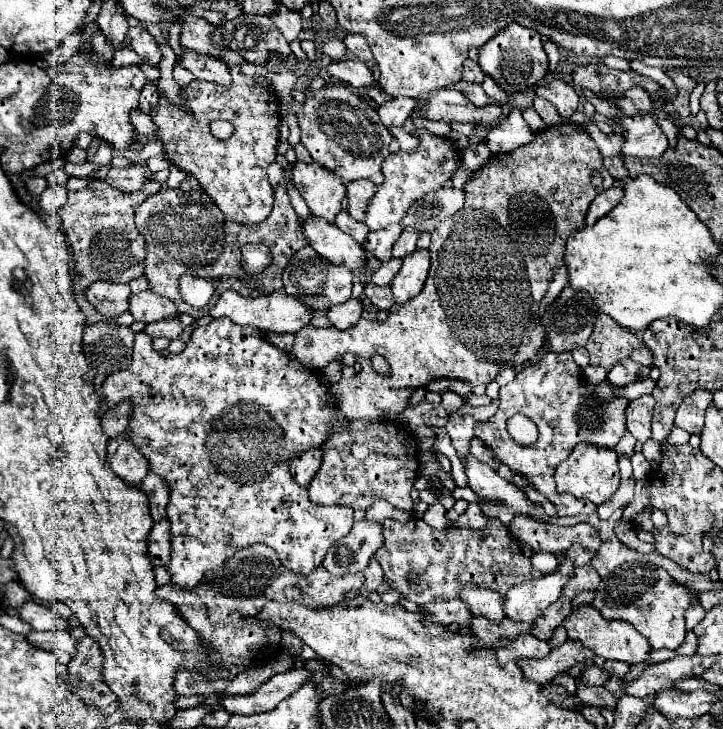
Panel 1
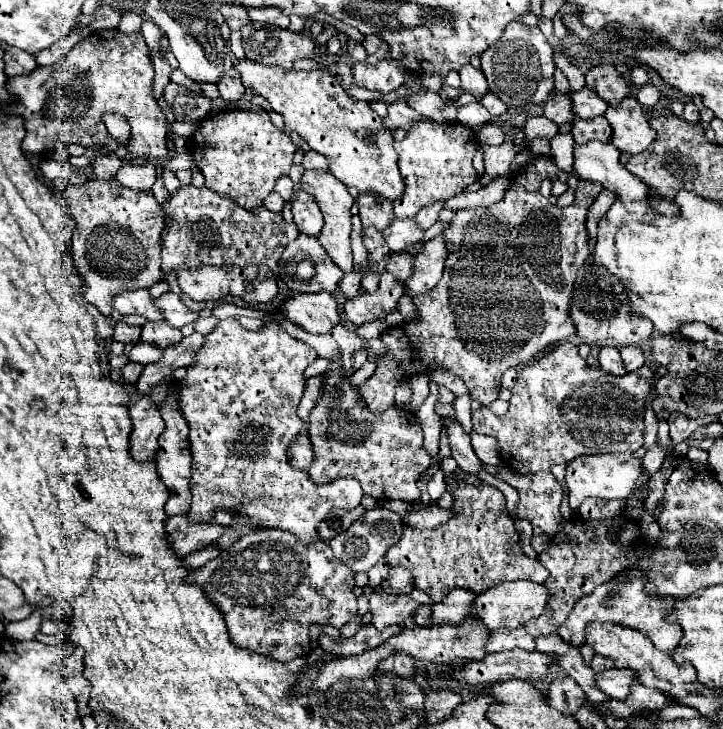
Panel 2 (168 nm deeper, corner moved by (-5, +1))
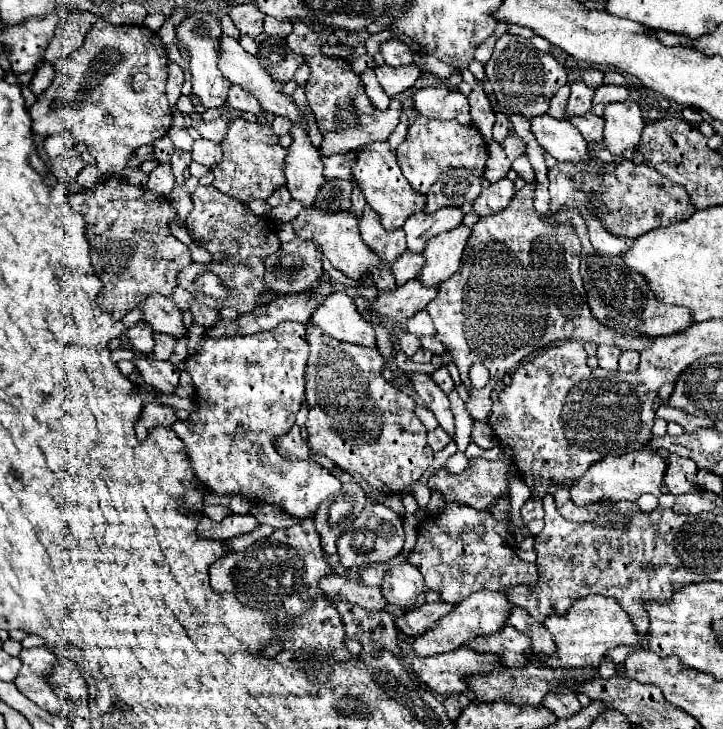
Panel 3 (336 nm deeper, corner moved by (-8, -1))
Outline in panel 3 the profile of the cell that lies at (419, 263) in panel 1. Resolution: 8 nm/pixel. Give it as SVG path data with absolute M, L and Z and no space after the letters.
M461 223L453 231L429 239L423 251L427 263L419 277L423 285L439 285L459 269L469 235L471 235L471 227Z

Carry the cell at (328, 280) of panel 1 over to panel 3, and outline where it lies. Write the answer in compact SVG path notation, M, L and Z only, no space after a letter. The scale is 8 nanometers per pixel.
M295 237L265 259L265 287L273 293L297 293L323 275L321 253L313 243Z

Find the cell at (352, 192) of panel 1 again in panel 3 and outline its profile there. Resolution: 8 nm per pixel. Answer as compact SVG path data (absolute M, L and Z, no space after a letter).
M365 205L363 215L359 219L359 231L363 241L389 265L393 265L393 259L397 259L397 255L405 253L405 233L403 231L385 231L381 227L381 221L377 217L377 213Z

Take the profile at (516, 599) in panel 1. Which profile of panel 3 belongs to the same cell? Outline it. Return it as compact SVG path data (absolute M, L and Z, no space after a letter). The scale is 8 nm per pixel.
M487 589L475 591L465 601L457 603L455 609L449 615L445 615L445 619L441 619L439 623L433 623L433 627L429 627L425 633L415 637L415 641L413 641L415 655L417 657L429 657L429 655L455 651L457 647L461 647L465 641L469 641L473 637L495 633L505 625L505 619L509 617L511 607L513 605L509 603L505 593L493 593L493 591L487 591Z

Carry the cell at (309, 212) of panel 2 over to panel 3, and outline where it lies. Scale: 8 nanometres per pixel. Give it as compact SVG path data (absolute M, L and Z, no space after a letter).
M293 123L289 133L293 137L293 143L287 149L287 189L295 201L301 201L305 207L311 207L319 187L325 183L321 155L313 147L307 129L301 127L301 123Z

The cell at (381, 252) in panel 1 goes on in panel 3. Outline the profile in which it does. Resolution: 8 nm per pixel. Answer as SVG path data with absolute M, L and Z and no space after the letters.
M441 207L435 213L411 215L403 225L403 231L407 235L407 249L421 253L431 237L451 231L453 227L461 225L461 221L463 211L459 207Z

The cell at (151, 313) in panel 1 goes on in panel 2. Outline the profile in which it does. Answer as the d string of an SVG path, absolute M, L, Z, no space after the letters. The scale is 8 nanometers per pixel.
M172 291L164 293L162 297L156 297L154 307L164 315L164 321L168 325L174 325L178 329L188 325L188 323L194 323L198 319L198 313L190 311L188 307L184 307L180 297L176 293L172 293Z

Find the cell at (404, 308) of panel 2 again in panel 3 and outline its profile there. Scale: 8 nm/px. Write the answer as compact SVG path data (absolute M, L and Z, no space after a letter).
M419 311L415 313L409 321L407 321L407 331L417 335L417 337L423 337L423 335L435 335L435 327L433 327L433 321L429 319L427 311Z

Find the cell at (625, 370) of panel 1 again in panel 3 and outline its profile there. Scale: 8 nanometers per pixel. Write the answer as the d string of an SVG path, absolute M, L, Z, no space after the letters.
M597 345L597 353L595 353L595 357L597 357L601 369L617 371L619 355L621 355L621 351L619 351L617 347L611 347L611 345Z

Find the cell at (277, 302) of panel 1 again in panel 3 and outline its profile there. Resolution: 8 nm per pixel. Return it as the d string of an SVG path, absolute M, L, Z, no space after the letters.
M337 291L325 299L325 303L313 311L309 323L319 325L335 339L349 341L363 347L375 347L375 331L367 319L357 311L353 297L345 291Z

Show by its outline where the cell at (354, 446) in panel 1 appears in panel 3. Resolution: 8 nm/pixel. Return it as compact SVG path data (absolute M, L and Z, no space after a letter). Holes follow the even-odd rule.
M305 325L305 339L309 343L309 359L305 367L305 395L307 395L307 431L309 447L315 453L323 453L335 461L335 465L349 473L359 473L363 479L383 495L411 493L411 485L419 481L425 469L433 463L433 449L427 445L427 429L415 415L415 399L407 393L397 391L389 381L383 379L381 371L385 361L379 349L353 345L347 341L325 335L317 325ZM355 403L361 403L355 411Z

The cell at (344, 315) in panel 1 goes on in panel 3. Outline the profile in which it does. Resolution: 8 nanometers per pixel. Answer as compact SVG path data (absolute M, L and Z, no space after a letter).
M411 279L403 287L397 287L397 291L381 293L375 301L371 301L371 313L401 321L423 311L435 297L437 287L425 287L419 279Z

